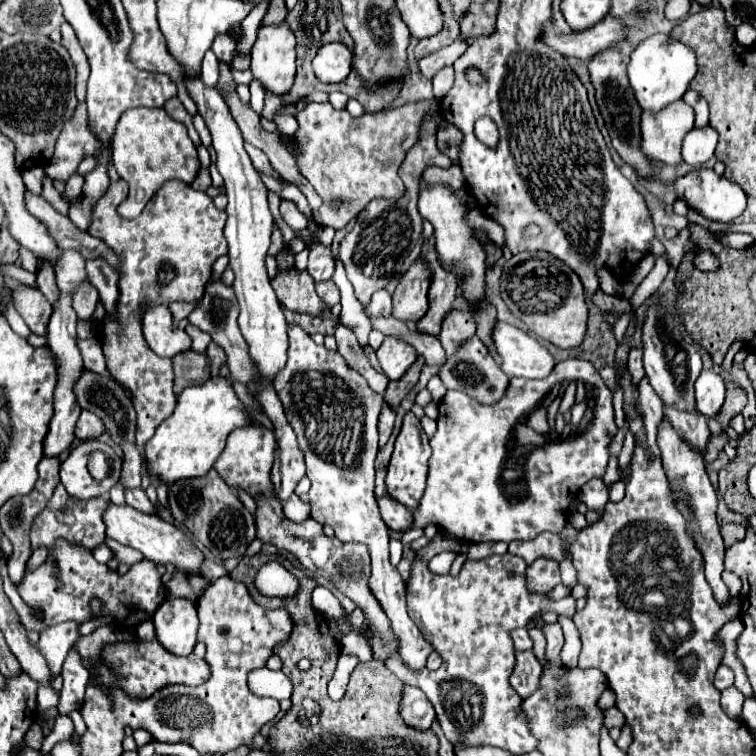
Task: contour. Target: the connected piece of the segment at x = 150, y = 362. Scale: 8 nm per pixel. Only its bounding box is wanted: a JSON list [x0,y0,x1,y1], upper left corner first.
[90,180,228,447]

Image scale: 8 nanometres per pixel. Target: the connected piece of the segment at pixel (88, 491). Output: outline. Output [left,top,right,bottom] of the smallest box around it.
[60,440,120,500]

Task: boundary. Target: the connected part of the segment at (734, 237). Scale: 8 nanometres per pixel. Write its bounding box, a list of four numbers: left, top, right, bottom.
[720,234,754,248]

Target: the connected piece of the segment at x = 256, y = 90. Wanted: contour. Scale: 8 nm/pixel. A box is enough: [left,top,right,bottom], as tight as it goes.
[250,78,264,114]

